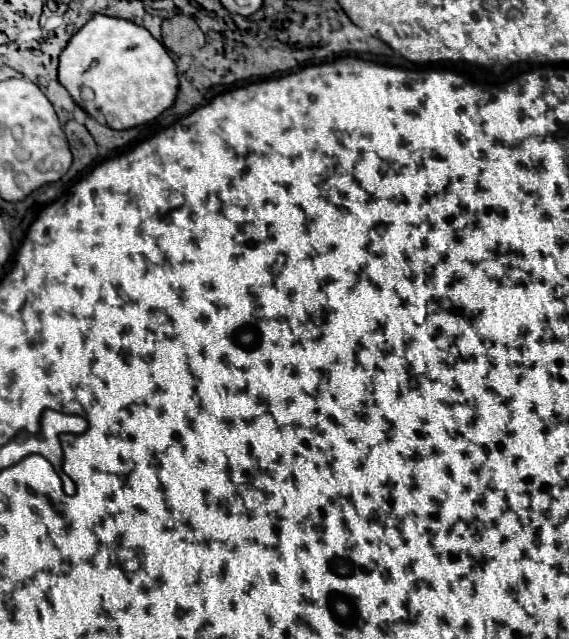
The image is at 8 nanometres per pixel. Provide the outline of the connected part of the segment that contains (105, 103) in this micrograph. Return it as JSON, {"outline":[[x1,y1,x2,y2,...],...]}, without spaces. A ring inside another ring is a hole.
{"outline":[[103,14,93,16,71,36,59,58,59,82,91,118,115,130,157,118,173,104,179,86,173,58,159,40,129,20],[83,88,91,88,95,98,85,100]]}

